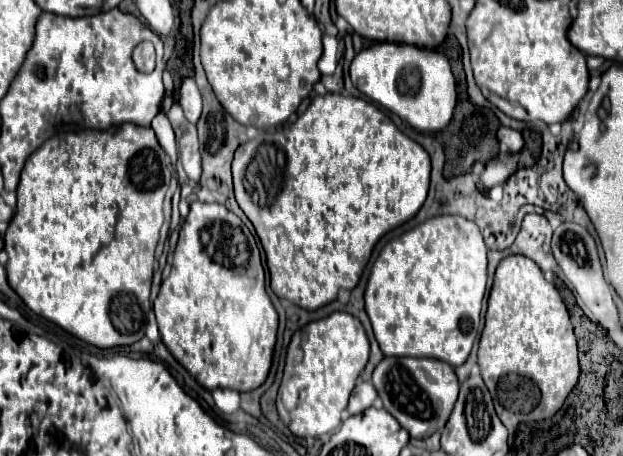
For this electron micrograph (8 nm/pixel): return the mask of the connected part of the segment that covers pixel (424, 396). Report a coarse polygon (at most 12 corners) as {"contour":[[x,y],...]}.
{"contour":[[383,357],[371,381],[415,439],[443,429],[459,393],[453,367]]}

